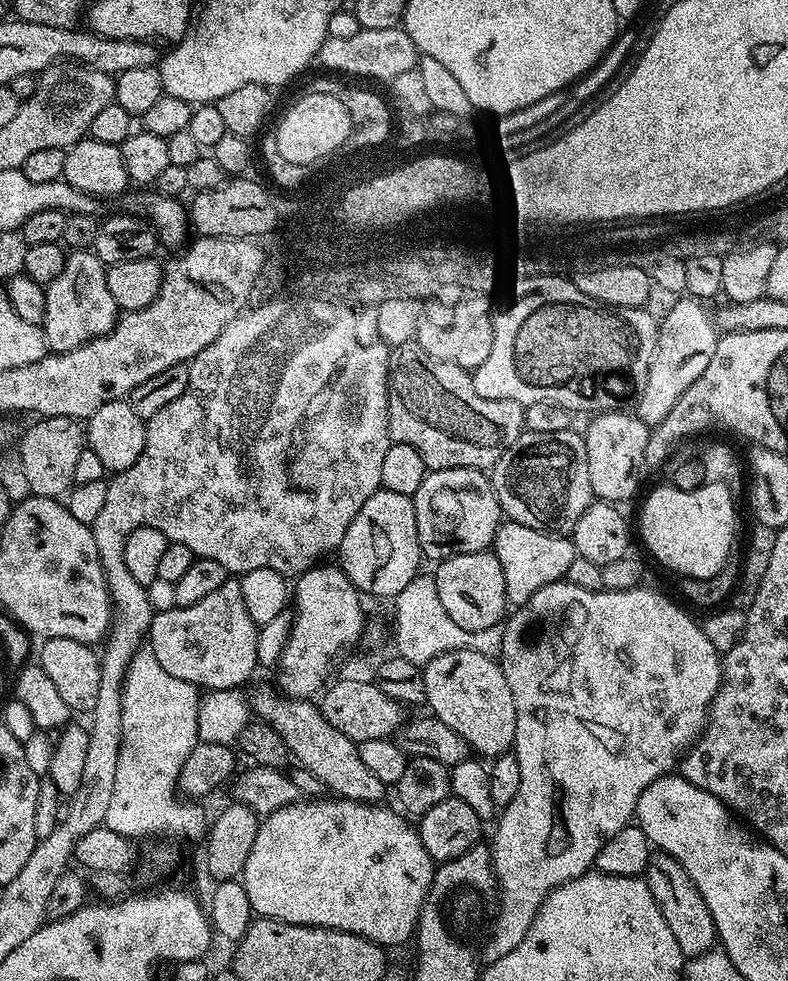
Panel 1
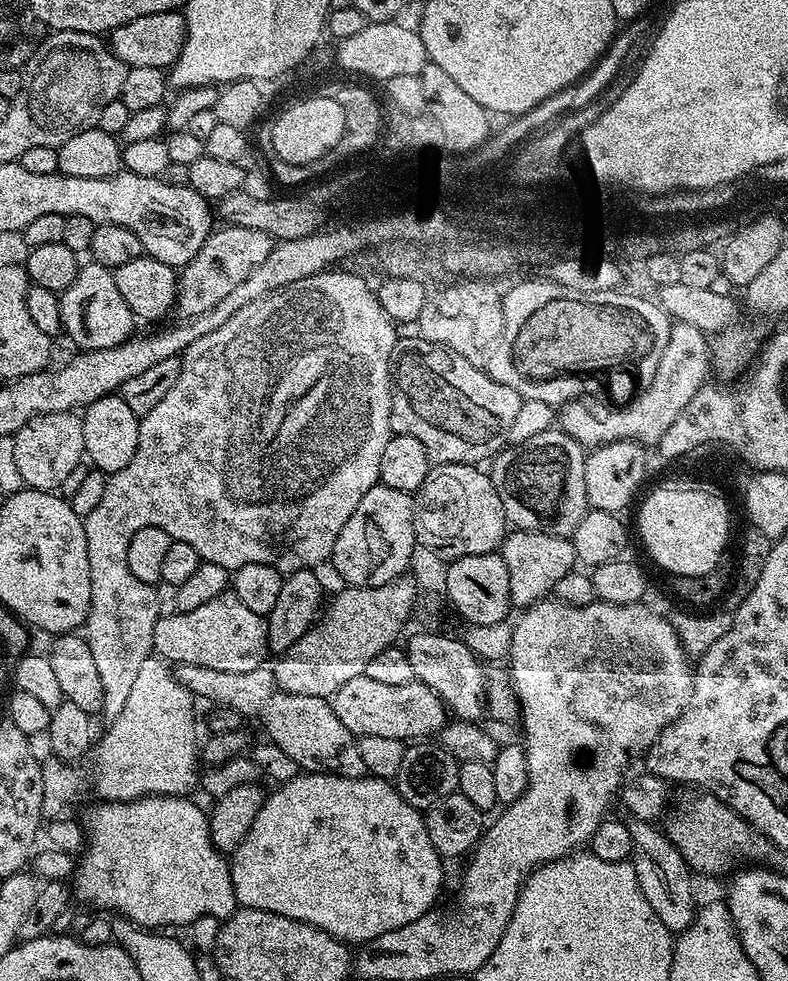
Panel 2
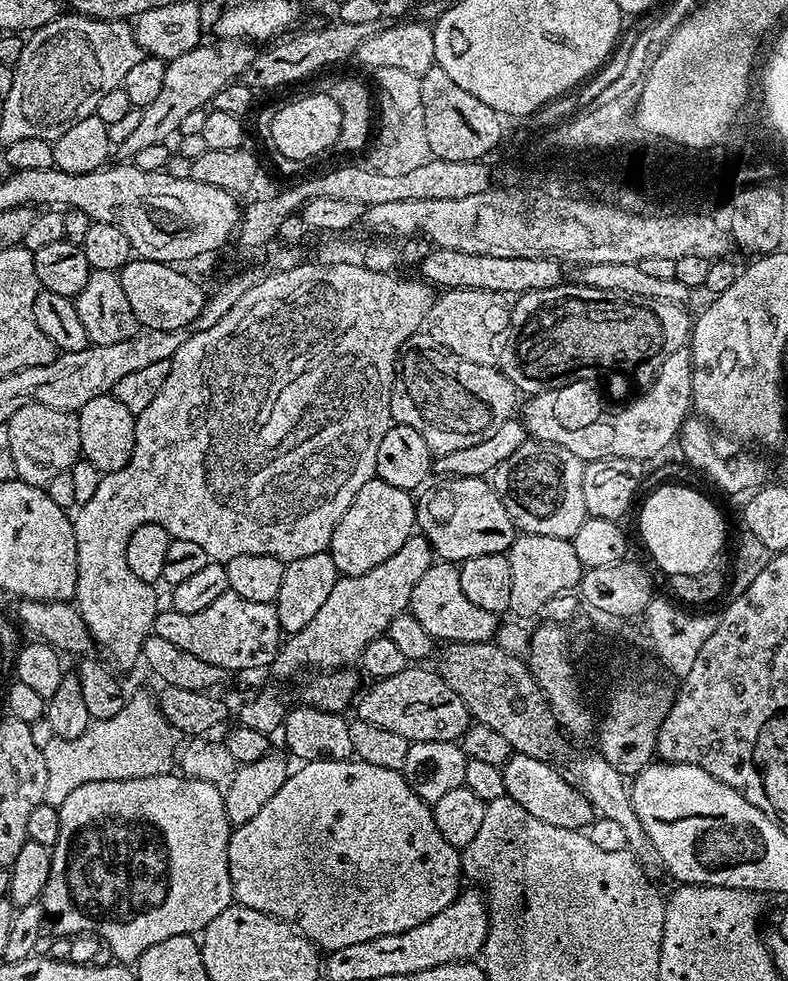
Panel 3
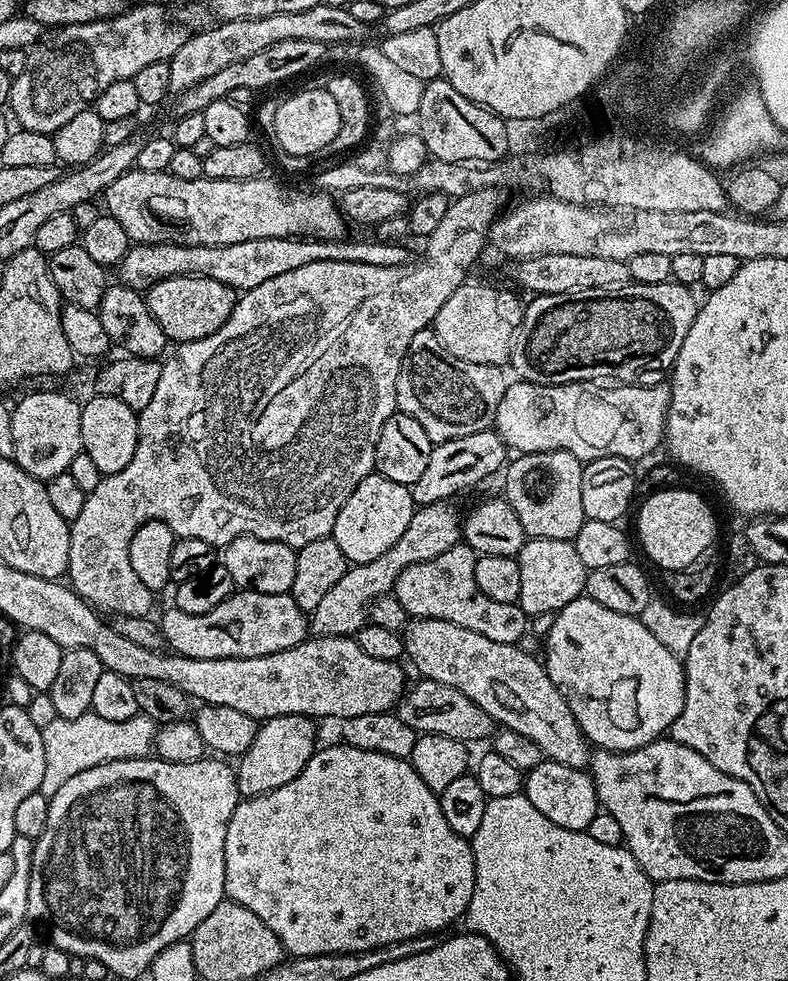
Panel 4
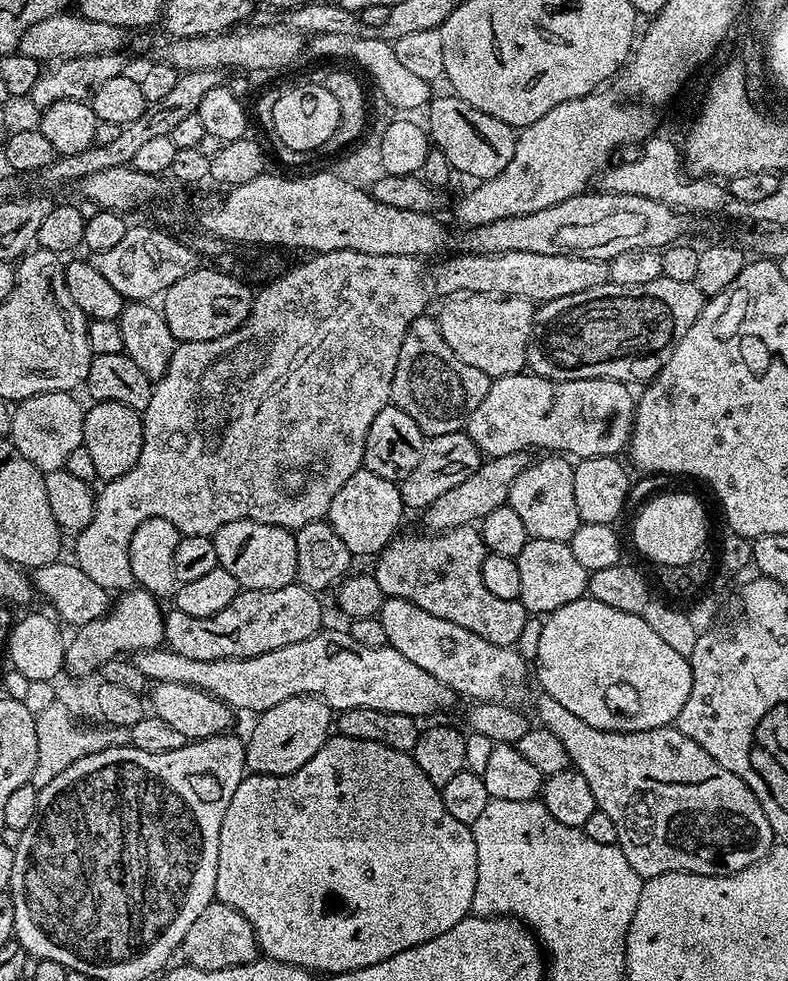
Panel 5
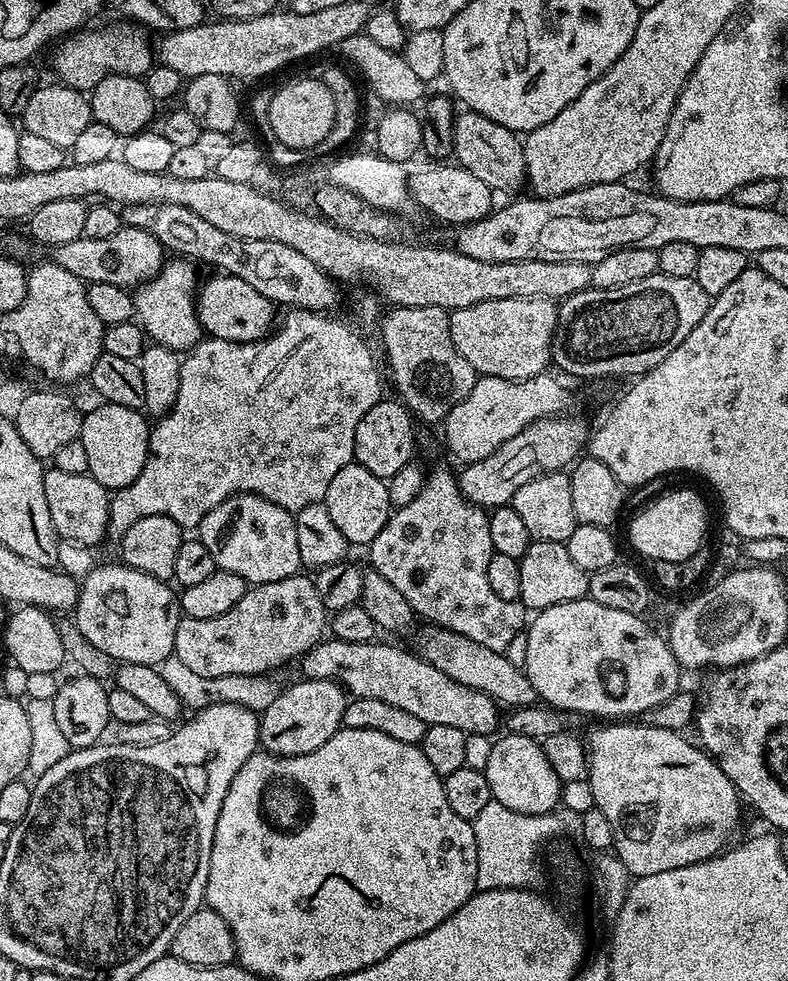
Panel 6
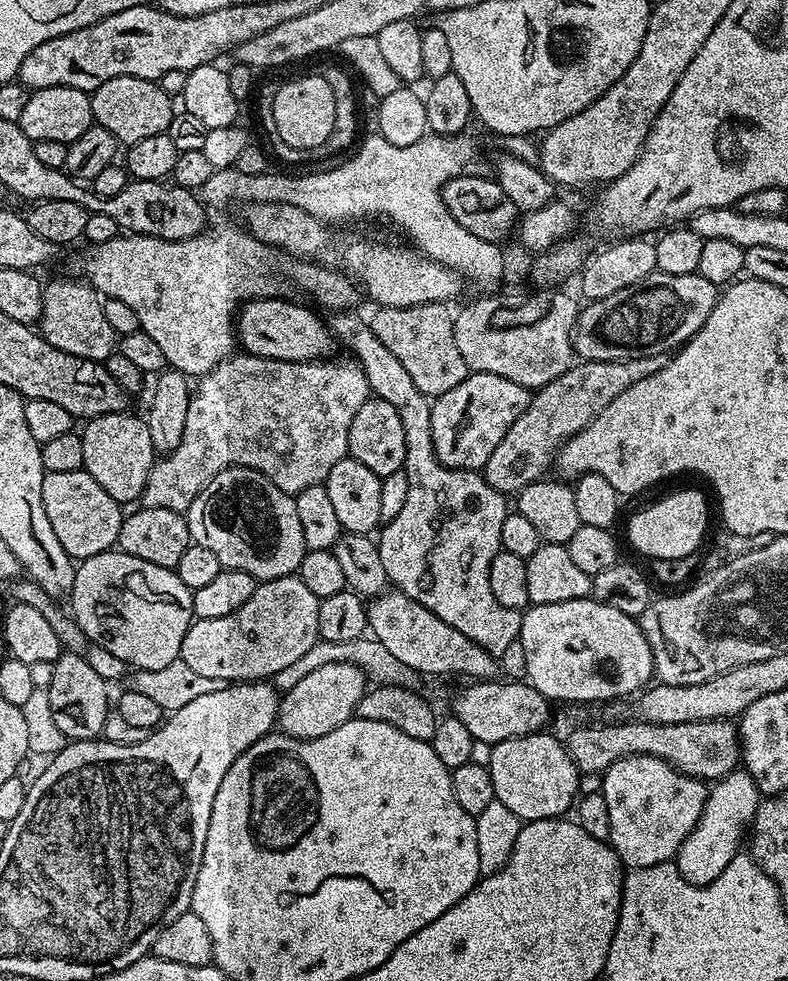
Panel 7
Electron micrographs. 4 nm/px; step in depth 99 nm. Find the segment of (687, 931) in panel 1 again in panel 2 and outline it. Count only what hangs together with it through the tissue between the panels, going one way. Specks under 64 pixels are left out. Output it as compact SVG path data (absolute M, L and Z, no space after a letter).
M635 818L627 821L632 839L632 855L630 863L634 866L634 874L638 878L638 886L642 886L642 894L646 894L646 902L650 902L650 910L666 926L669 932L679 934L692 925L696 917L698 903L692 893L693 873L682 858L676 845L668 839L663 831L656 829L657 825Z

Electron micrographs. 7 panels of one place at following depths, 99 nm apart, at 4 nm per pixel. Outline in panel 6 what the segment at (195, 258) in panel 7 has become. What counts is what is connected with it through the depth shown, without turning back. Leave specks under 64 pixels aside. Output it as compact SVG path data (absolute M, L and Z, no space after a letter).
M172 258L160 273L135 289L135 319L155 343L184 354L196 347L202 339L200 319L196 317L198 279L193 265L184 258Z

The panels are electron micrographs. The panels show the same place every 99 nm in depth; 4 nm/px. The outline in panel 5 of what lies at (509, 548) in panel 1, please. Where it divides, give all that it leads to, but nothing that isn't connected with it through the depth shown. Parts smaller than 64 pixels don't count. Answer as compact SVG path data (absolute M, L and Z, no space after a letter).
M550 538L528 539L522 546L522 554L515 556L518 562L519 600L524 609L537 617L545 617L575 600L585 599L589 572L574 558L567 540L550 542Z

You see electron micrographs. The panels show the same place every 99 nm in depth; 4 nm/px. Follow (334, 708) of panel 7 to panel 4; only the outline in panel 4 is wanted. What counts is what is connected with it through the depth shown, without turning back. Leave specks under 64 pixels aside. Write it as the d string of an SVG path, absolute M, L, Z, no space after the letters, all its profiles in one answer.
M275 716L259 725L257 734L249 749L239 757L235 765L236 789L241 797L257 796L270 790L278 790L278 786L286 786L306 766L306 762L317 751L317 721L311 716Z

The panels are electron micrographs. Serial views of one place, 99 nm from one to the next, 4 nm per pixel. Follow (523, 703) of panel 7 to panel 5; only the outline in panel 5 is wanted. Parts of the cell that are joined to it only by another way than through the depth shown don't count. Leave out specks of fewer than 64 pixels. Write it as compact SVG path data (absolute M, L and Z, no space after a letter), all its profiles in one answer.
M321 630L302 642L293 642L290 646L278 646L278 650L270 650L254 658L198 662L196 658L182 658L182 654L170 650L167 646L161 646L149 648L146 652L137 652L131 657L131 661L150 682L178 682L200 688L228 704L231 709L241 708L244 712L252 712L251 714L270 710L270 706L278 706L278 702L286 702L286 698L295 696L318 696L337 713L355 708L369 708L417 718L444 712L447 708L454 707L456 700L458 701L457 693L453 692L450 686L438 682L434 674L426 674L426 670L414 666L414 662L398 654L398 650L390 647L358 646L358 642L354 642L352 633L348 630L344 632Z

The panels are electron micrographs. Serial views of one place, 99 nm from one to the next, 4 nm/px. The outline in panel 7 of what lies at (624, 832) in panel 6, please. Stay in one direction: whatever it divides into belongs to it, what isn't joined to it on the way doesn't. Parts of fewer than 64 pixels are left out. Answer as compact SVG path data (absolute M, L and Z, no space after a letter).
M657 756L622 758L608 767L602 777L602 791L610 814L608 840L621 865L631 870L669 863L695 830L709 785L676 771Z

